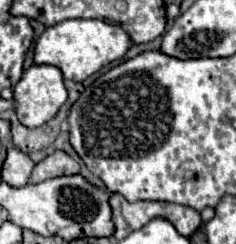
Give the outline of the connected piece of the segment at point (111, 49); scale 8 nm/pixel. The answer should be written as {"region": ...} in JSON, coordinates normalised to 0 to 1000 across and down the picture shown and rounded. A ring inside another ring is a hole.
{"region":[[[292,78],[199,111],[148,184],[157,266],[233,266],[267,291],[275,324],[352,332],[377,307],[462,275],[470,258],[530,234],[555,193],[555,152],[504,102],[462,102],[419,78]]]}

